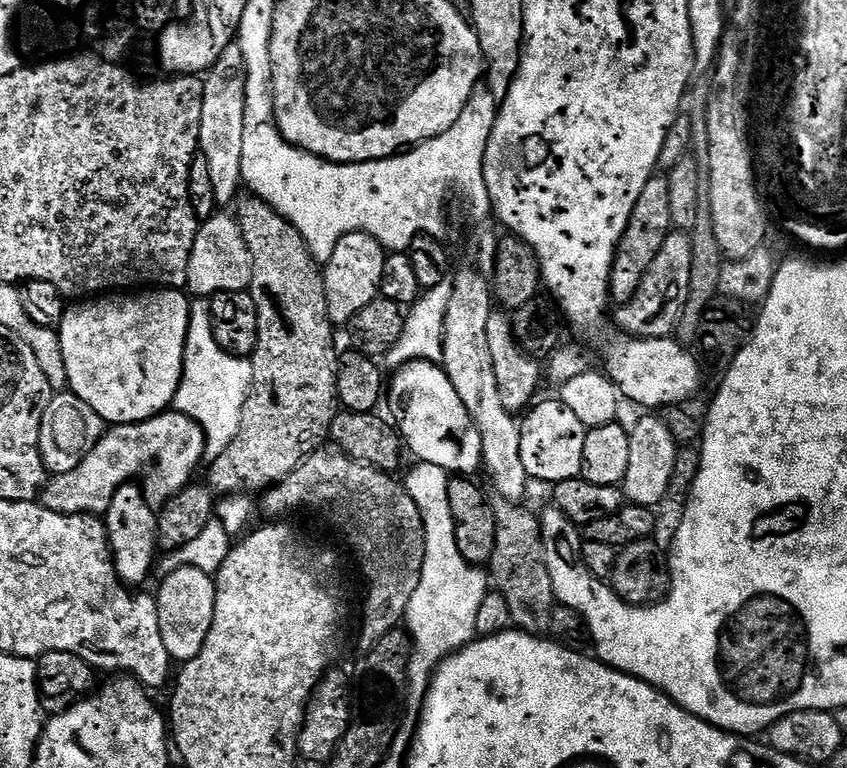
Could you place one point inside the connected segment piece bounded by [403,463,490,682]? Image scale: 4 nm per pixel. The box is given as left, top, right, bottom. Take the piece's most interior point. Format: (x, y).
(440, 618)

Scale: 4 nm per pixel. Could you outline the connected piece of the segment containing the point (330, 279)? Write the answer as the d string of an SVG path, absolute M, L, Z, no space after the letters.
M365 232L346 234L340 239L338 246L334 246L334 254L330 254L330 258L322 268L326 286L326 310L333 325L351 325L358 310L370 306L370 302L374 302L380 295L385 255L386 249Z

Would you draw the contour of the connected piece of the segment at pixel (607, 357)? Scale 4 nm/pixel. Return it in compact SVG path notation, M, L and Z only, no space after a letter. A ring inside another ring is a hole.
M617 335L617 340L612 340L604 348L603 371L615 382L619 388L621 397L625 401L633 400L648 410L664 410L669 406L680 406L688 400L700 388L700 368L702 364L699 359L691 356L689 349L682 345L675 338L663 340L642 340L629 338L627 335Z

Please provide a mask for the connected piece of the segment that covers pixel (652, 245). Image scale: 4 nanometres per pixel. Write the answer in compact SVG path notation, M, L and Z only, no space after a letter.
M654 174L646 182L642 194L638 194L638 202L634 202L634 214L630 214L630 222L622 234L612 263L608 294L613 305L619 306L630 302L630 298L638 294L638 286L642 286L642 278L646 278L646 270L650 270L650 262L654 262L658 250L662 250L662 242L666 242L671 231L673 226L670 218L668 178L664 174Z

